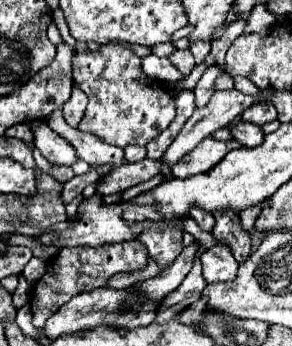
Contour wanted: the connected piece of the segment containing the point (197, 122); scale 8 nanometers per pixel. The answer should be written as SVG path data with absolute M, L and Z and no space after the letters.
M238 90L214 92L210 102L202 108L196 108L194 114L188 118L178 138L172 142L170 150L164 156L166 164L168 166L176 164L176 160L180 160L186 152L190 152L198 142L202 142L206 136L212 136L216 130L228 126L252 104L256 104L256 96L248 96Z

